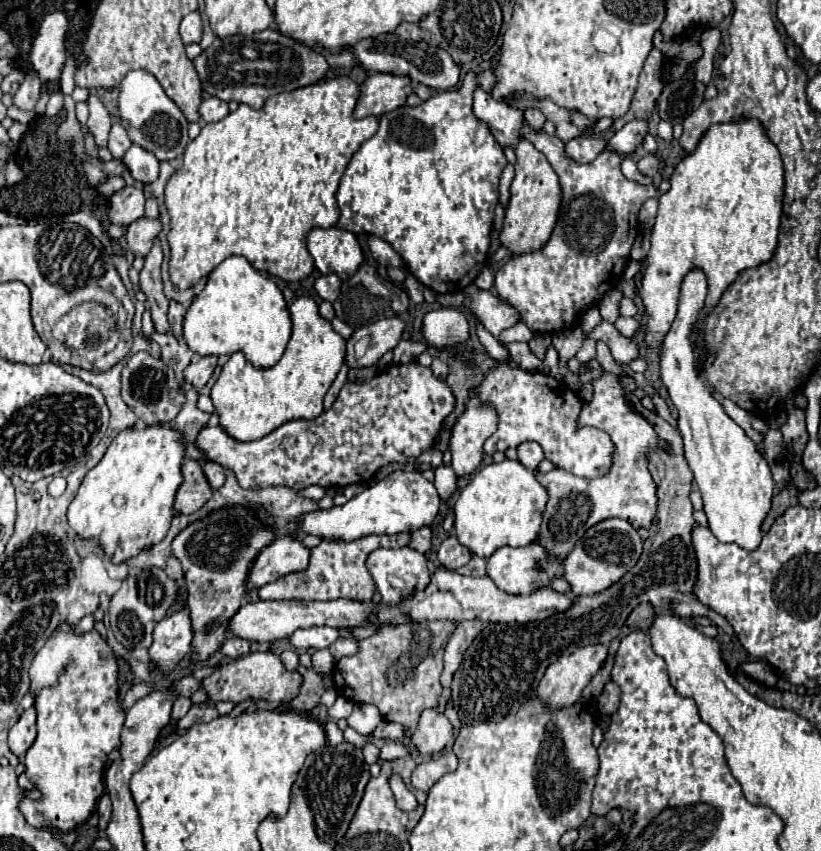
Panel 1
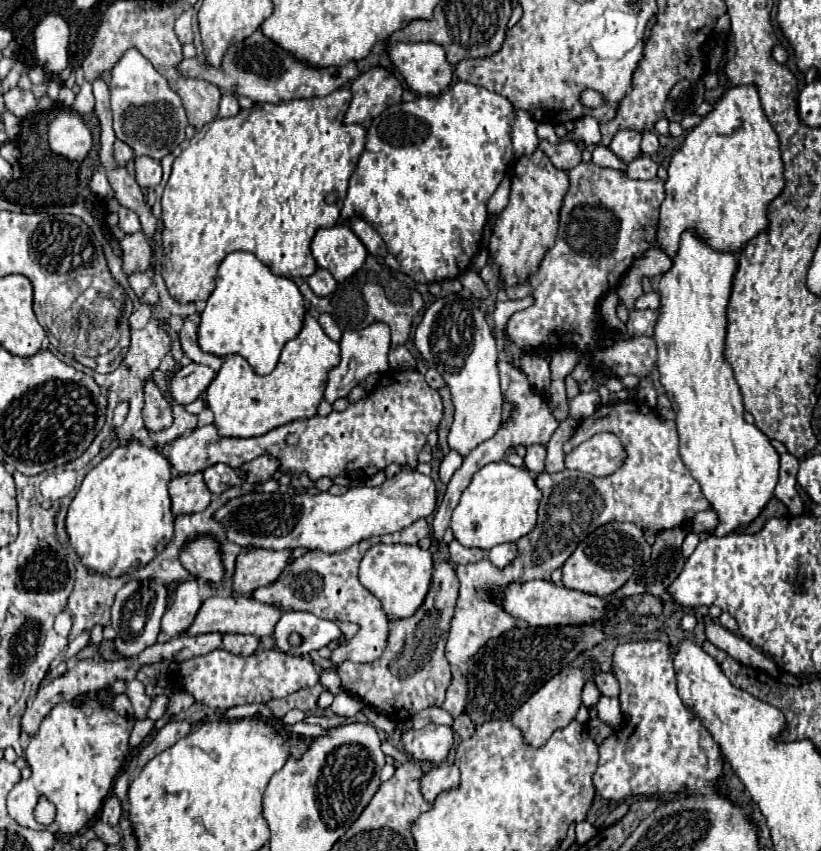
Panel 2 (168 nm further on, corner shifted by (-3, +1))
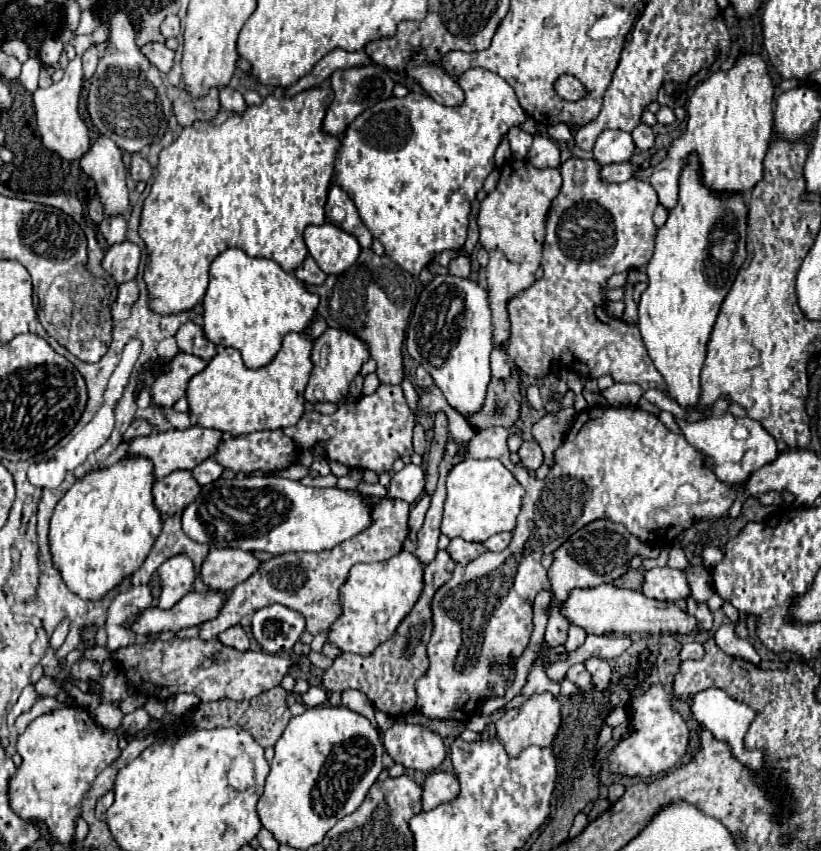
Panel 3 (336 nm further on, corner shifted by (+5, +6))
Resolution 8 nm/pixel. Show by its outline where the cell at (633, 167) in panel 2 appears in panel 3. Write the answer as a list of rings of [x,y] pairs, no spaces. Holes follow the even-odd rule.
[[[624,161],[624,163],[612,163],[612,165],[604,165],[600,175],[604,181],[610,181],[610,183],[624,183],[628,181],[630,177],[636,175],[636,171],[640,169],[640,165],[632,163],[632,161]]]

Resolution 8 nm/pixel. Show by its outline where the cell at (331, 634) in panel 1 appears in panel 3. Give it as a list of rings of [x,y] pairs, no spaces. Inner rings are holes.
[[[270,605],[270,607],[258,609],[252,617],[252,633],[256,641],[262,645],[262,649],[268,653],[290,651],[300,641],[300,635],[304,631],[306,631],[304,615],[284,605]],[[266,621],[272,621],[278,625],[278,631],[272,639],[264,633]]]

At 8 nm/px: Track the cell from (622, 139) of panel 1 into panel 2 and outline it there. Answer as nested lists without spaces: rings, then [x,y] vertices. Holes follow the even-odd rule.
[[[620,130],[620,132],[612,138],[612,142],[610,142],[608,148],[610,148],[624,164],[628,164],[628,162],[632,162],[634,158],[640,156],[640,138],[642,138],[642,134],[636,132],[636,130]]]

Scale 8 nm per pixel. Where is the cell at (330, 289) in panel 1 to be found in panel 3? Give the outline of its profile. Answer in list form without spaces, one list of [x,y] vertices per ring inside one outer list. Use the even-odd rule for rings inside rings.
[[[308,255],[304,263],[294,271],[294,275],[304,283],[304,285],[322,285],[326,279],[326,273],[316,265],[316,261]]]

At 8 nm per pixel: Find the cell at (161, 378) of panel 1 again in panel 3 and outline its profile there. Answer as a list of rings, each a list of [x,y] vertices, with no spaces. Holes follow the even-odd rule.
[[[134,419],[134,423],[124,433],[124,441],[130,441],[130,439],[140,437],[140,435],[150,435],[152,431],[154,431],[154,427],[146,419]]]

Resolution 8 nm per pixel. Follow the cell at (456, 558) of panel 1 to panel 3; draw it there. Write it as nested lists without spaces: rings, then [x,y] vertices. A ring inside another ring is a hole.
[[[450,539],[450,545],[446,549],[450,553],[450,557],[456,563],[468,563],[472,559],[476,559],[480,553],[484,553],[484,545],[482,543],[468,543],[464,539]]]

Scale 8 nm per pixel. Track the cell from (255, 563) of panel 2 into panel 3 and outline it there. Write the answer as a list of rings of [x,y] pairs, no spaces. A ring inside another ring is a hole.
[[[212,549],[202,565],[202,579],[210,589],[232,591],[236,585],[244,583],[260,567],[260,559],[254,553],[244,553],[242,549]]]

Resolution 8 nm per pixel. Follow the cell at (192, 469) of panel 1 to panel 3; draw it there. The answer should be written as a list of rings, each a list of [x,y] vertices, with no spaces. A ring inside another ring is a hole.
[[[174,471],[168,477],[154,483],[154,505],[162,515],[182,513],[192,501],[196,501],[200,485],[190,471]]]

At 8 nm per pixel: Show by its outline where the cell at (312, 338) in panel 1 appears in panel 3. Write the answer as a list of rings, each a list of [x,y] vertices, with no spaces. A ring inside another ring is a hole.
[[[308,331],[288,333],[272,363],[260,369],[246,369],[240,351],[232,347],[218,349],[208,367],[188,383],[190,413],[202,427],[218,429],[232,437],[296,425],[304,413],[304,389],[312,373],[312,345],[314,339]]]

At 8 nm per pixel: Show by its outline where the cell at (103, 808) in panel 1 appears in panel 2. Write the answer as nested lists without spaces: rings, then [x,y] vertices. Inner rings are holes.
[[[112,794],[112,796],[104,802],[100,818],[102,818],[102,822],[108,822],[110,826],[118,826],[120,818],[122,818],[122,812],[124,812],[122,802],[118,800],[118,796],[114,796],[114,794]]]

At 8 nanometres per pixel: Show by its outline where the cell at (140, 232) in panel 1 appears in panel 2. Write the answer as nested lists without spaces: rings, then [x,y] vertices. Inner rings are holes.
[[[144,232],[128,234],[120,240],[122,248],[122,270],[130,276],[134,272],[146,272],[152,264],[152,248]]]

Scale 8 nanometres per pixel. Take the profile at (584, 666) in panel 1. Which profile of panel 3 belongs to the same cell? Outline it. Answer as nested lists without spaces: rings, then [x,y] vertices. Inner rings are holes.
[[[540,693],[540,695],[530,695],[520,707],[508,709],[498,721],[496,721],[496,735],[504,743],[506,751],[516,757],[522,749],[530,745],[540,745],[548,747],[562,723],[562,711],[560,711],[560,699],[552,693]]]

